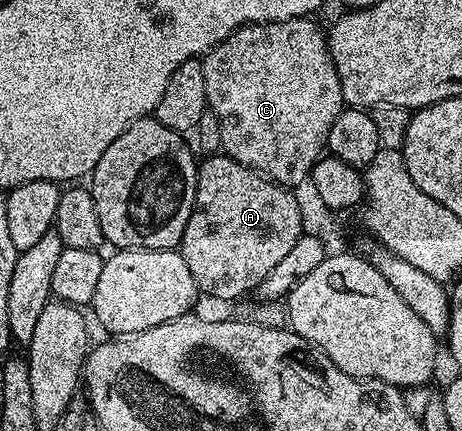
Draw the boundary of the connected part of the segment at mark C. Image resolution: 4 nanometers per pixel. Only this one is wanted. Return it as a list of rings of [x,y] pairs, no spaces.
[[[301,16],[291,20],[277,20],[276,22],[264,22],[263,24],[246,24],[235,30],[231,36],[224,38],[216,47],[211,48],[205,56],[201,57],[202,69],[204,70],[204,82],[206,83],[206,102],[209,111],[220,118],[220,142],[221,151],[230,156],[236,162],[248,166],[252,171],[266,176],[276,184],[291,190],[297,189],[297,184],[306,184],[310,179],[310,171],[314,164],[327,151],[326,139],[328,130],[332,130],[332,122],[341,114],[344,107],[342,91],[340,90],[340,78],[336,74],[336,66],[330,57],[330,46],[327,33],[324,28],[314,21],[314,18]]]

